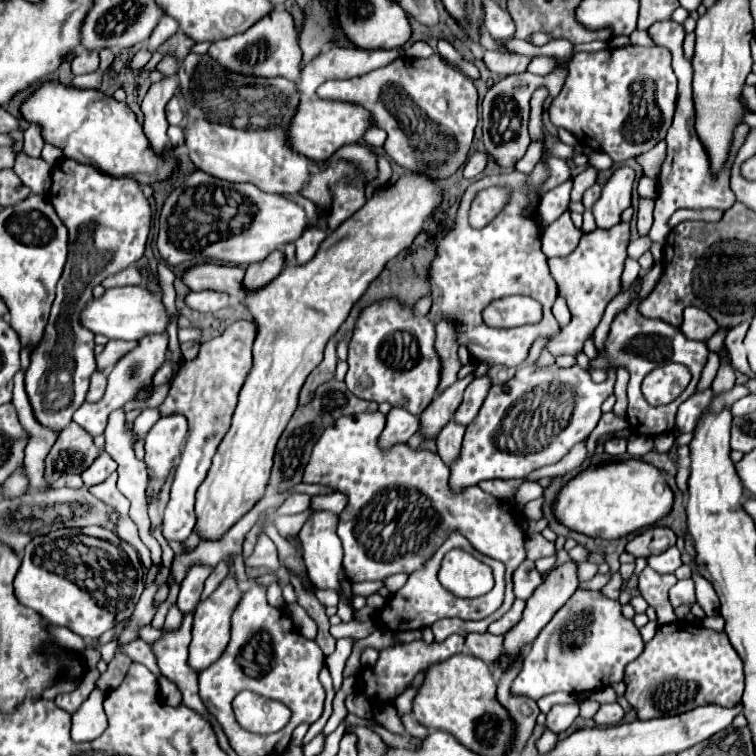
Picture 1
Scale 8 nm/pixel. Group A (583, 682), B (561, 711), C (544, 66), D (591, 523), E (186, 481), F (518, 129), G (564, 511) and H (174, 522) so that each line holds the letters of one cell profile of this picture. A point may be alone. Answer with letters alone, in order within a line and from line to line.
A
B
C
D G
E H
F

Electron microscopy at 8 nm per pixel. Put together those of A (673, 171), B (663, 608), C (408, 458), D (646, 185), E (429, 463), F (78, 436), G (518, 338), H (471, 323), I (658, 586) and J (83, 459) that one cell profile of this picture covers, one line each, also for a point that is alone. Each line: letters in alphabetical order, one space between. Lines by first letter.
A
B I
C E
D
F J
G H

